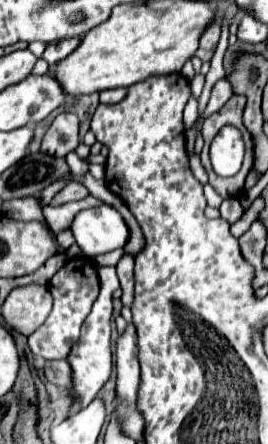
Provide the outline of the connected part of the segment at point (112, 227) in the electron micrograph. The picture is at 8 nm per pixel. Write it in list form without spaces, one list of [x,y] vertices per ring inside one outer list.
[[[109,205],[79,211],[71,223],[71,231],[77,245],[89,257],[123,249],[129,239],[129,229],[123,217]]]

